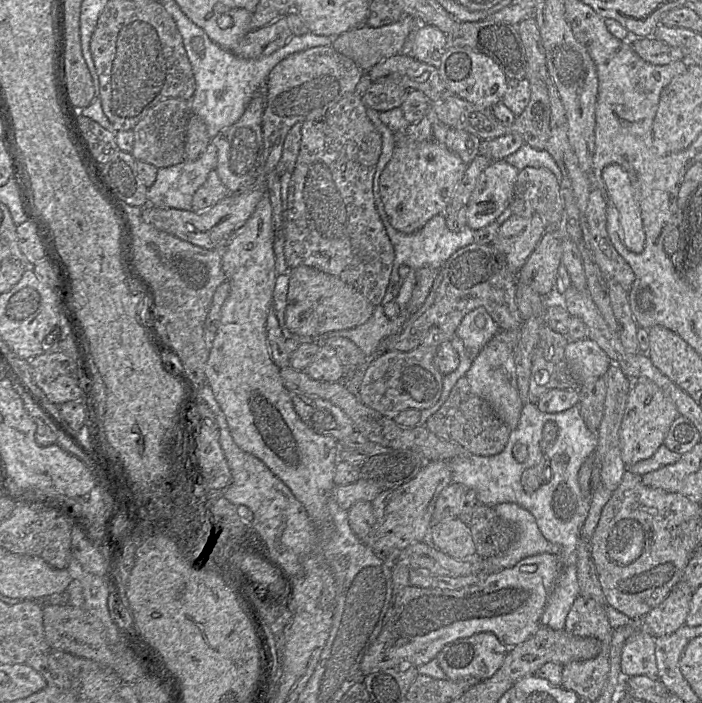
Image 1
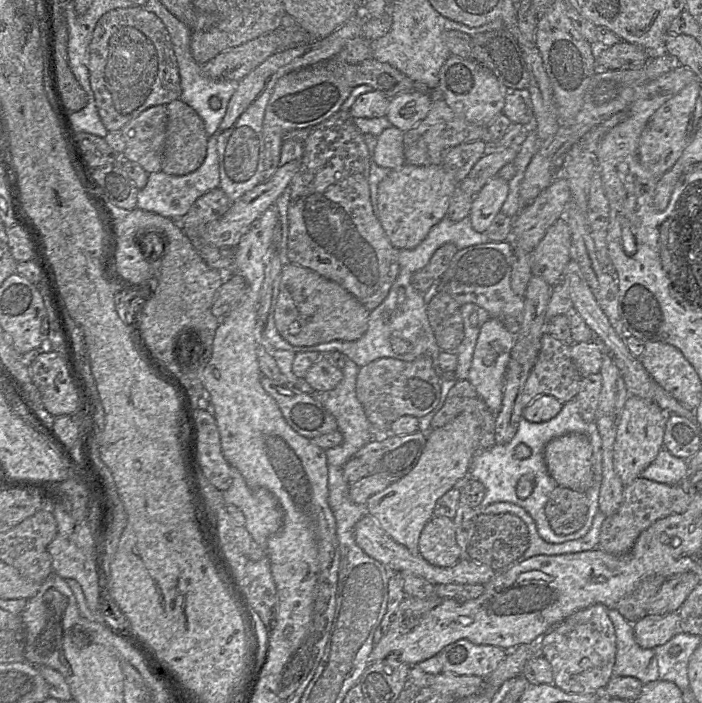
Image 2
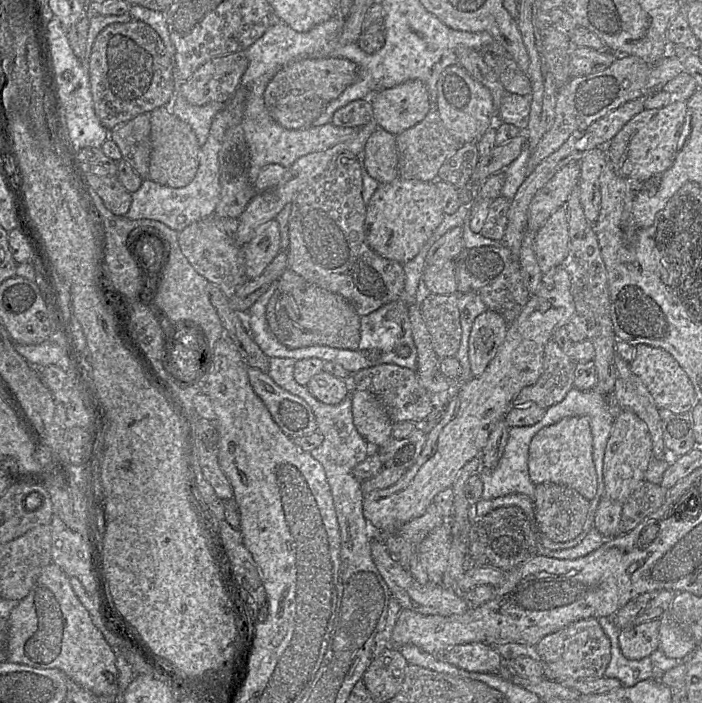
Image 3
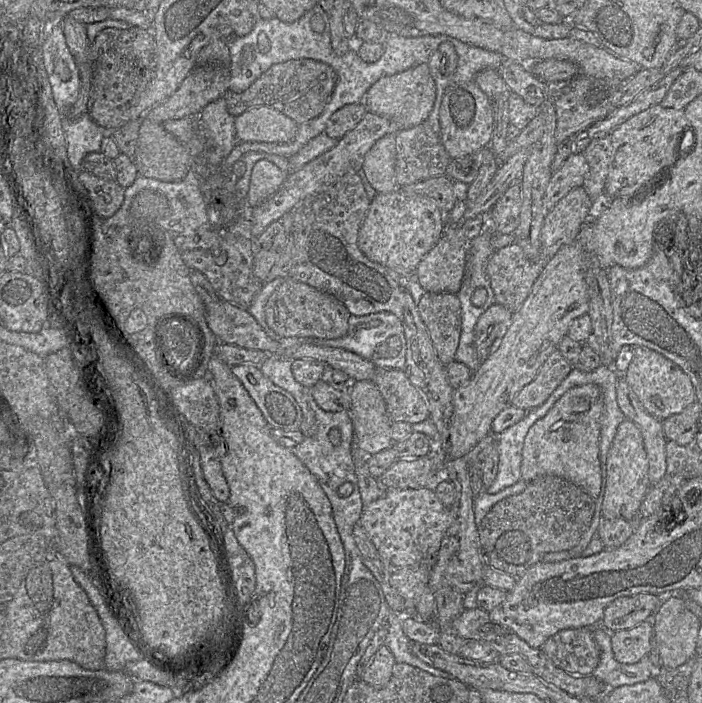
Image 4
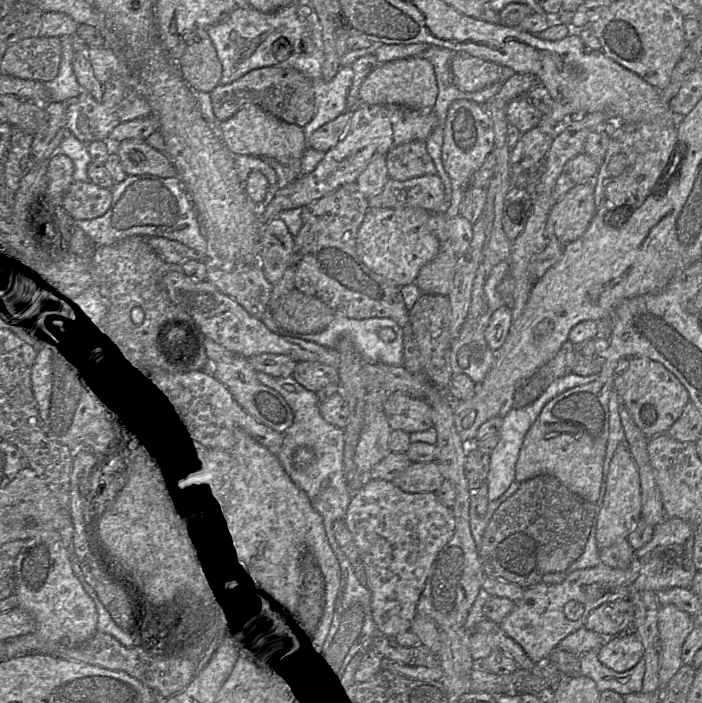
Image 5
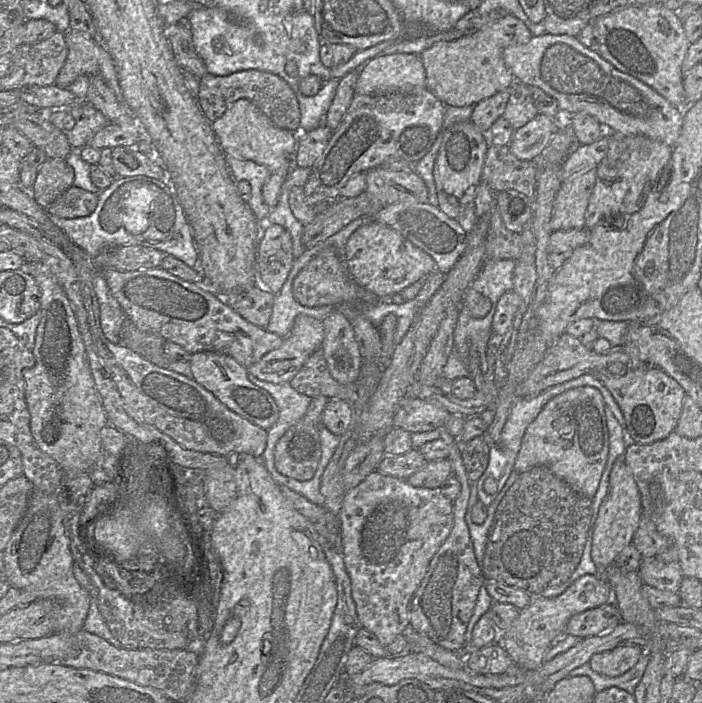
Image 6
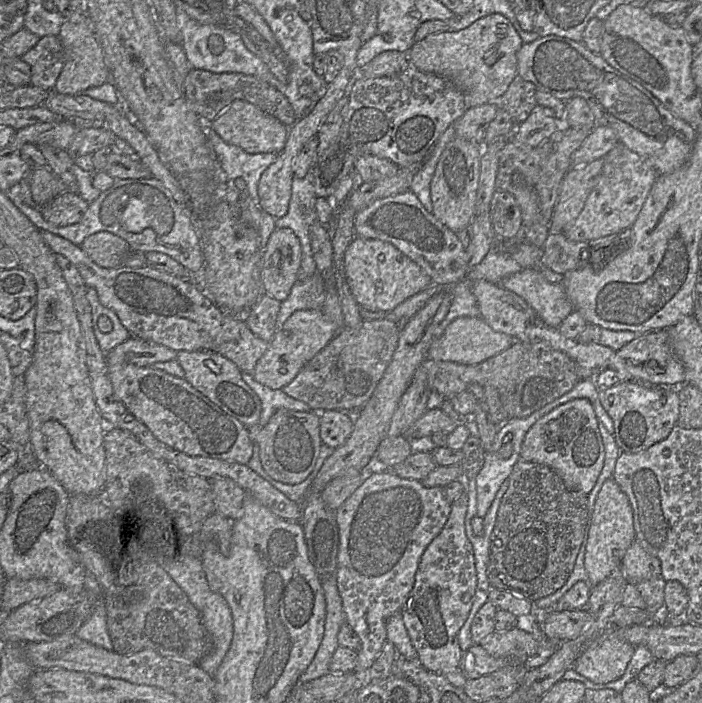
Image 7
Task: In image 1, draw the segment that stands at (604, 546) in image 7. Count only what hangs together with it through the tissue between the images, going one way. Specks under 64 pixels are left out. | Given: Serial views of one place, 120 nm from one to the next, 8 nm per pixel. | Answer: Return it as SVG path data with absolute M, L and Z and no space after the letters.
M649 379L632 382L619 432L621 458L626 468L650 458L663 444L671 423L679 415L674 402L654 382Z

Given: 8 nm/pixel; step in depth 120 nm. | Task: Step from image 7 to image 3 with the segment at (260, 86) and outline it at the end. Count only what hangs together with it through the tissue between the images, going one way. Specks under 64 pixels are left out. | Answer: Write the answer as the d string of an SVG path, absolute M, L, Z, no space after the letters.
M303 58L280 69L268 83L263 98L267 107L292 106L313 98L329 103L358 78L359 67L346 58Z

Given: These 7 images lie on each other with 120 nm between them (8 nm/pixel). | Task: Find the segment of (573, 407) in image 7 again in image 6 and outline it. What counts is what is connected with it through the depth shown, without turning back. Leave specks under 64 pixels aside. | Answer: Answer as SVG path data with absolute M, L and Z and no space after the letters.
M590 386L570 389L551 399L526 429L514 464L514 470L520 474L534 466L545 466L564 480L576 493L588 499L593 499L609 451L609 432L605 417L605 405L601 392Z

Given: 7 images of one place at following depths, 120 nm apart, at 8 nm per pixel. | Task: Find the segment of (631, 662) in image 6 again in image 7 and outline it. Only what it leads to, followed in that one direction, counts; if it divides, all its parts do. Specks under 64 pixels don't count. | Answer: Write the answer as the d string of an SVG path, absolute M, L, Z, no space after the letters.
M609 626L576 659L574 670L595 684L620 679L633 656L635 647Z

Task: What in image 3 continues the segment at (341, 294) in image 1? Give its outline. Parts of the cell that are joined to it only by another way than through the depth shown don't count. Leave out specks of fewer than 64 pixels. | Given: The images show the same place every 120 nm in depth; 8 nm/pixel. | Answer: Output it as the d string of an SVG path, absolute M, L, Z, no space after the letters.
M286 269L265 311L266 321L276 339L289 349L314 345L356 350L360 341L360 317L339 294L325 290Z

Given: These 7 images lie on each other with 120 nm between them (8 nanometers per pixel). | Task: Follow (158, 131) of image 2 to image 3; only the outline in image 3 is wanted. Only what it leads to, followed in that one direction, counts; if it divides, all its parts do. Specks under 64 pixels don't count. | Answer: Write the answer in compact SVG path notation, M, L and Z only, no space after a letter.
M142 113L109 132L125 160L142 178L148 178L151 155L150 113Z

